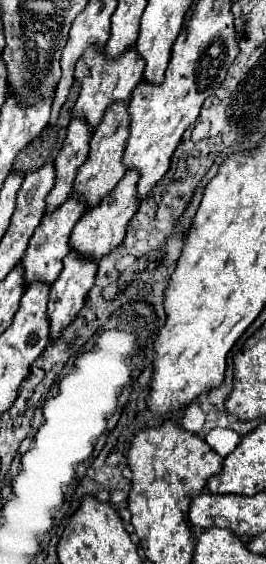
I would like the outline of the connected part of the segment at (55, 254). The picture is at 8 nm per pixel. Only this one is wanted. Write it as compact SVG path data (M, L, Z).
M65 201L61 205L61 209L57 209L57 213L45 213L41 219L41 225L35 229L35 235L29 241L29 247L23 255L23 267L25 267L25 281L43 281L43 283L53 283L61 269L63 269L63 257L69 253L69 233L75 225L75 221L81 219L81 201Z

